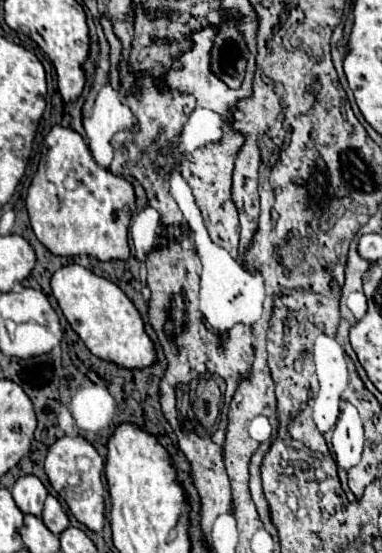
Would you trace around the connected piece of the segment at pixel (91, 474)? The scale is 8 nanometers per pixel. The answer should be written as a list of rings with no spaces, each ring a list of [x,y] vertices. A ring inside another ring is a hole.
[[[63,436],[49,448],[49,454],[45,458],[45,474],[53,490],[65,498],[71,514],[91,532],[101,532],[105,524],[105,488],[101,482],[103,458],[97,454],[97,450],[81,436]]]

